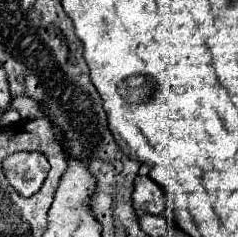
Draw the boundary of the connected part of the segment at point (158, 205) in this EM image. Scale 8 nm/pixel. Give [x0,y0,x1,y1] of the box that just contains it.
[133,165,165,215]

